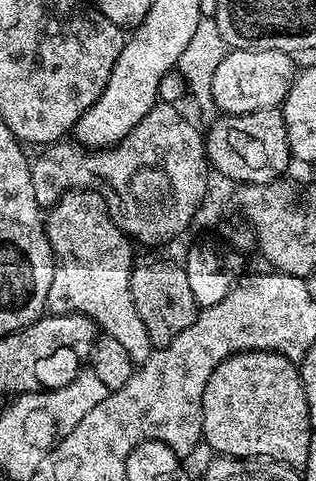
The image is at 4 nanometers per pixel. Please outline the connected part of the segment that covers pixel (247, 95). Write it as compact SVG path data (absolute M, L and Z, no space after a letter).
M230 49L221 60L212 78L212 99L222 115L251 113L261 109L276 109L288 95L296 72L295 58L284 51L271 49Z

